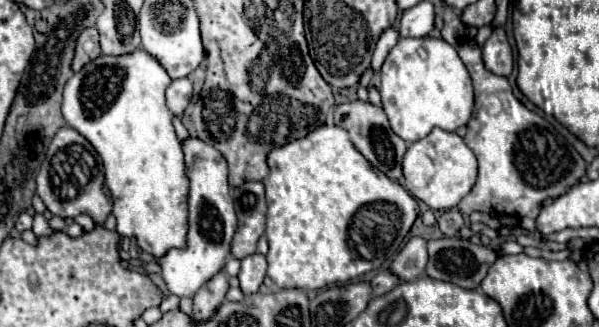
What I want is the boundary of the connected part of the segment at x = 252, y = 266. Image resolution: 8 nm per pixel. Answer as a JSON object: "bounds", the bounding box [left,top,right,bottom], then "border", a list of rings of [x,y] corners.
{"bounds":[239,253,267,295],"border":[[[255,253],[255,255],[245,257],[241,261],[241,271],[239,271],[239,287],[243,295],[257,293],[265,275],[267,275],[267,261],[263,255]]]}

